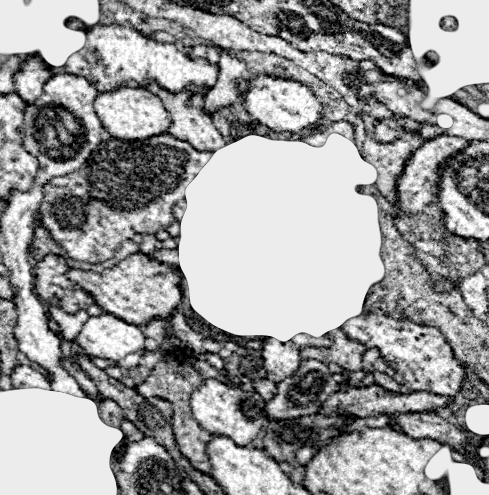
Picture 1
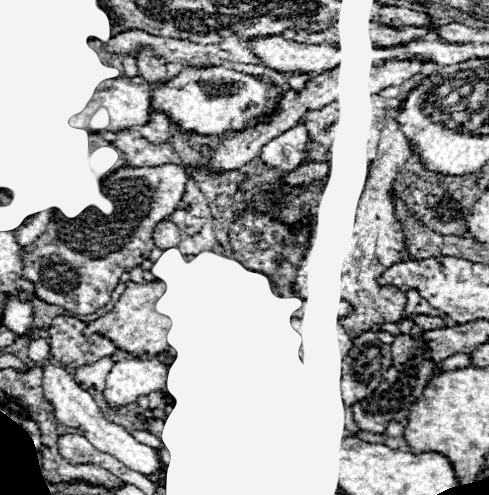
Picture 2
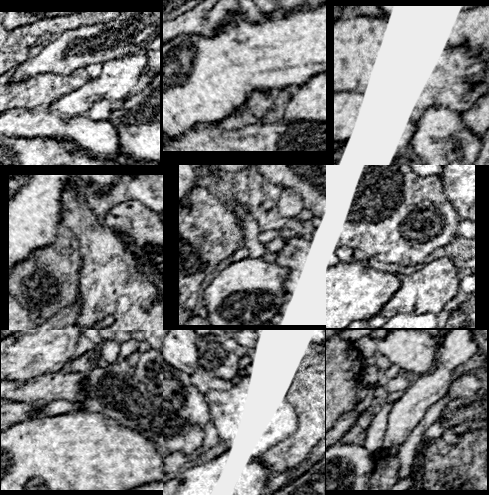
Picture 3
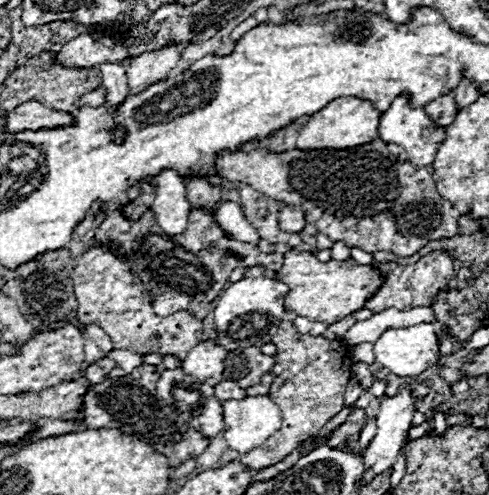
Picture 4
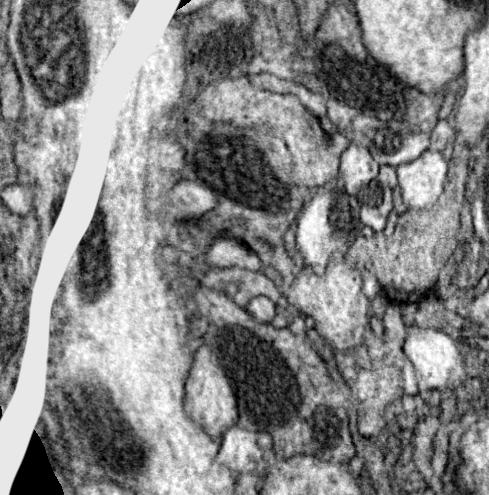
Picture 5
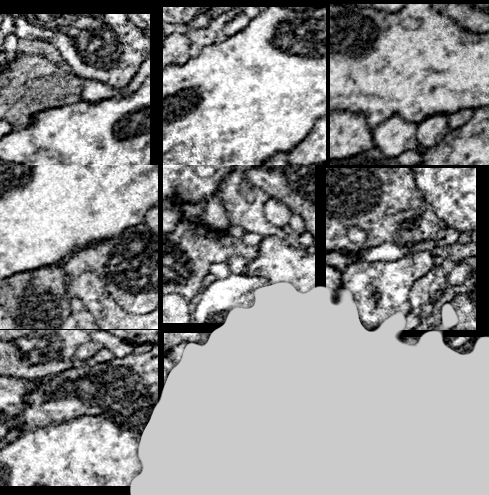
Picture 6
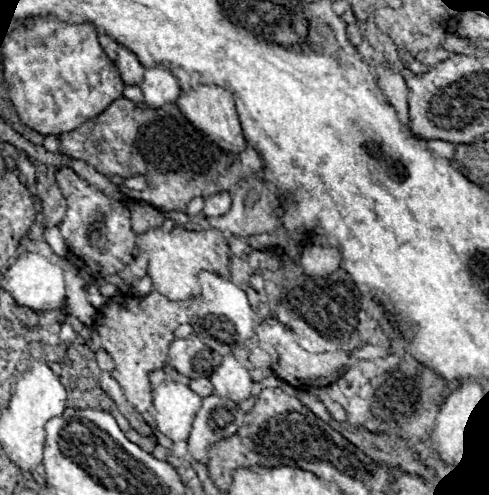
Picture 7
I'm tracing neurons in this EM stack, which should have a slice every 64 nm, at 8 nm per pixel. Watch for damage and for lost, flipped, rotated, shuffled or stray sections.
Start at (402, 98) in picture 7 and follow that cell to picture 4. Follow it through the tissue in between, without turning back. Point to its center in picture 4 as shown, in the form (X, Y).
(140, 72)

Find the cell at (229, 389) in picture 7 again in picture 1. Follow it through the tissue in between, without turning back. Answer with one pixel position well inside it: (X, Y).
(282, 359)

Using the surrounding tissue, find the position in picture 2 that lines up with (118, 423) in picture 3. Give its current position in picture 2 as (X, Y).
(428, 389)

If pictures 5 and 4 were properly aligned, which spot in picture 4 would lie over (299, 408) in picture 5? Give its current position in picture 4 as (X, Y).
(391, 204)

